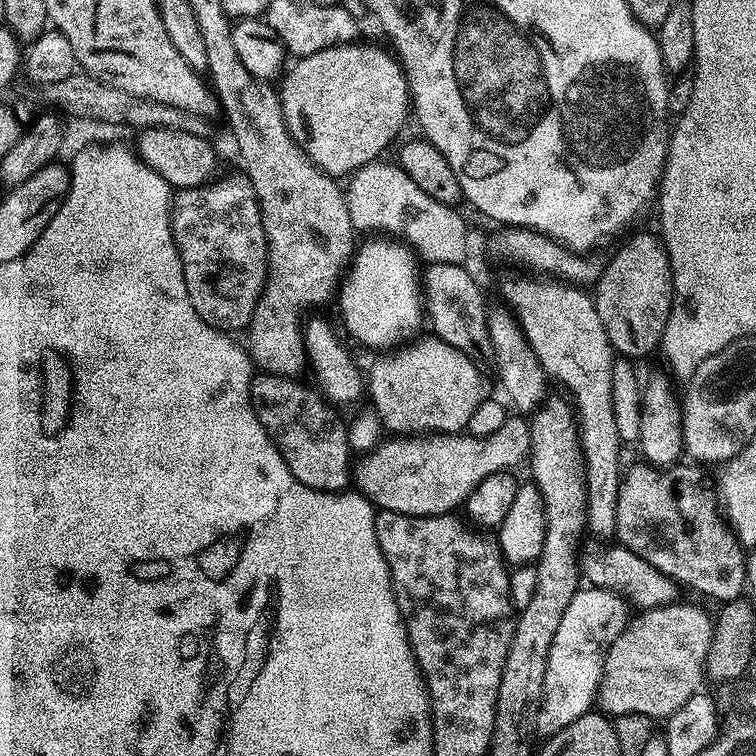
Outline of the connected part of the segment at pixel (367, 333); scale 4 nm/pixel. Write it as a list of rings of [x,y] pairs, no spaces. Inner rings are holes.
[[[368,238],[364,245],[357,247],[354,259],[350,264],[350,271],[343,281],[338,294],[340,310],[344,314],[344,322],[349,332],[360,344],[369,344],[372,348],[380,348],[391,340],[399,338],[403,332],[416,328],[422,320],[422,288],[418,283],[417,257],[411,248],[392,238]]]

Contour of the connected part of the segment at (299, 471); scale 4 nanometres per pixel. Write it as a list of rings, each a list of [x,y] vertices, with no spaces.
[[[256,374],[252,378],[252,405],[258,414],[258,422],[268,431],[268,436],[276,443],[282,458],[290,466],[294,478],[314,490],[323,492],[343,492],[350,484],[350,460],[348,464],[348,425],[345,417],[339,416],[337,409],[315,387],[307,388],[299,384],[299,379],[290,376],[269,376]]]

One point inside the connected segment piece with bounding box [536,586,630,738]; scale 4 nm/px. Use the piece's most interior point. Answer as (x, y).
(595, 617)

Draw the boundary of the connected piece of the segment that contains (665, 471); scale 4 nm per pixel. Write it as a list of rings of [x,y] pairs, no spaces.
[[[640,462],[623,473],[615,539],[634,550],[638,558],[655,564],[677,585],[685,584],[715,602],[741,599],[748,579],[745,549],[722,511],[713,477],[711,480],[703,467],[683,464],[655,467]]]

